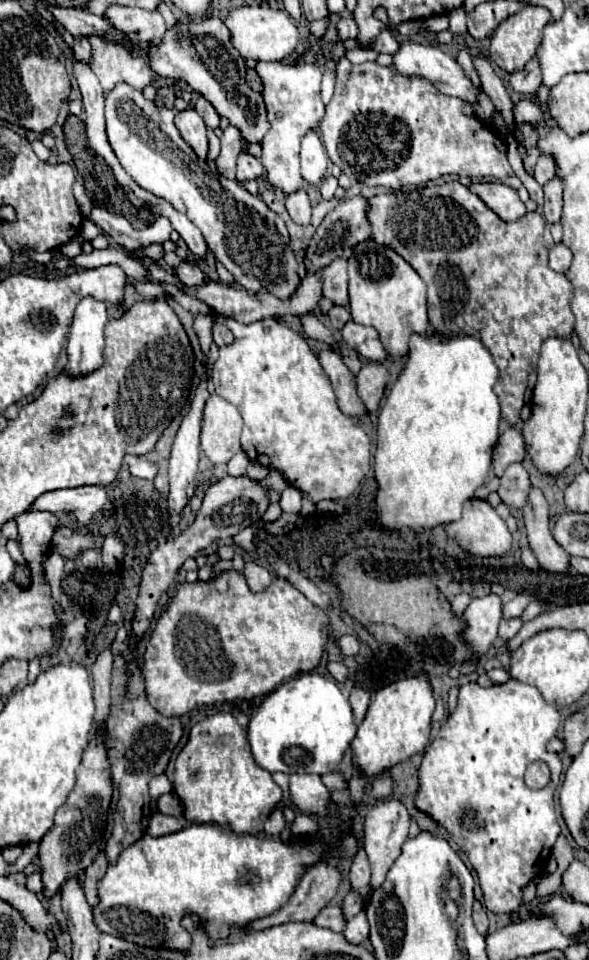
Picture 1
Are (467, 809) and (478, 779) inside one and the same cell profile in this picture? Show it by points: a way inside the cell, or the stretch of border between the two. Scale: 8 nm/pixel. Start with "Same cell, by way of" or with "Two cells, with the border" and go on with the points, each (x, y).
Same cell, by way of (466, 793)

